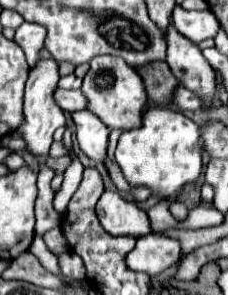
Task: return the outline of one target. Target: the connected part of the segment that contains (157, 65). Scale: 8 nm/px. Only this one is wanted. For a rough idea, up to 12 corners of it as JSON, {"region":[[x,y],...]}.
{"region":[[167,63],[137,67],[147,95],[157,105],[173,103],[179,81]]}

